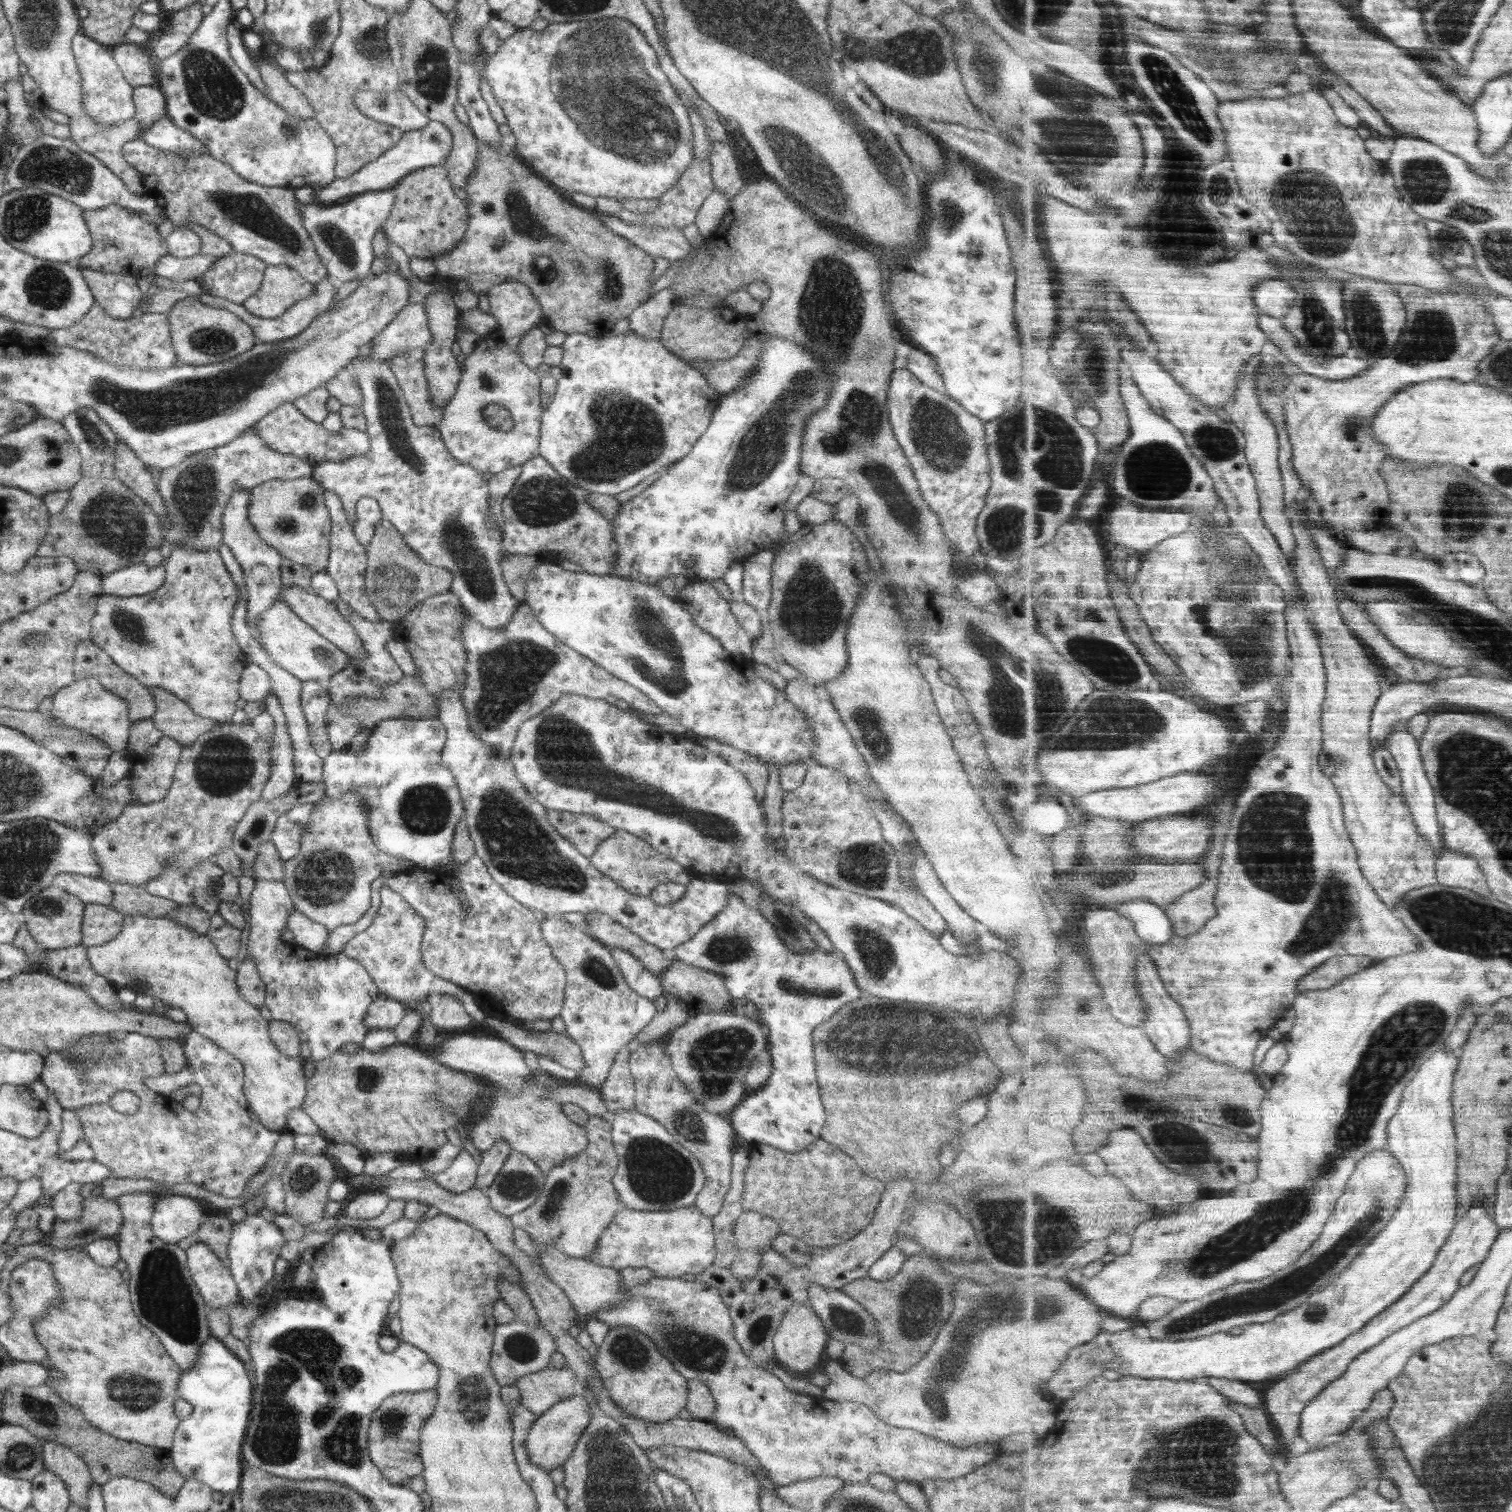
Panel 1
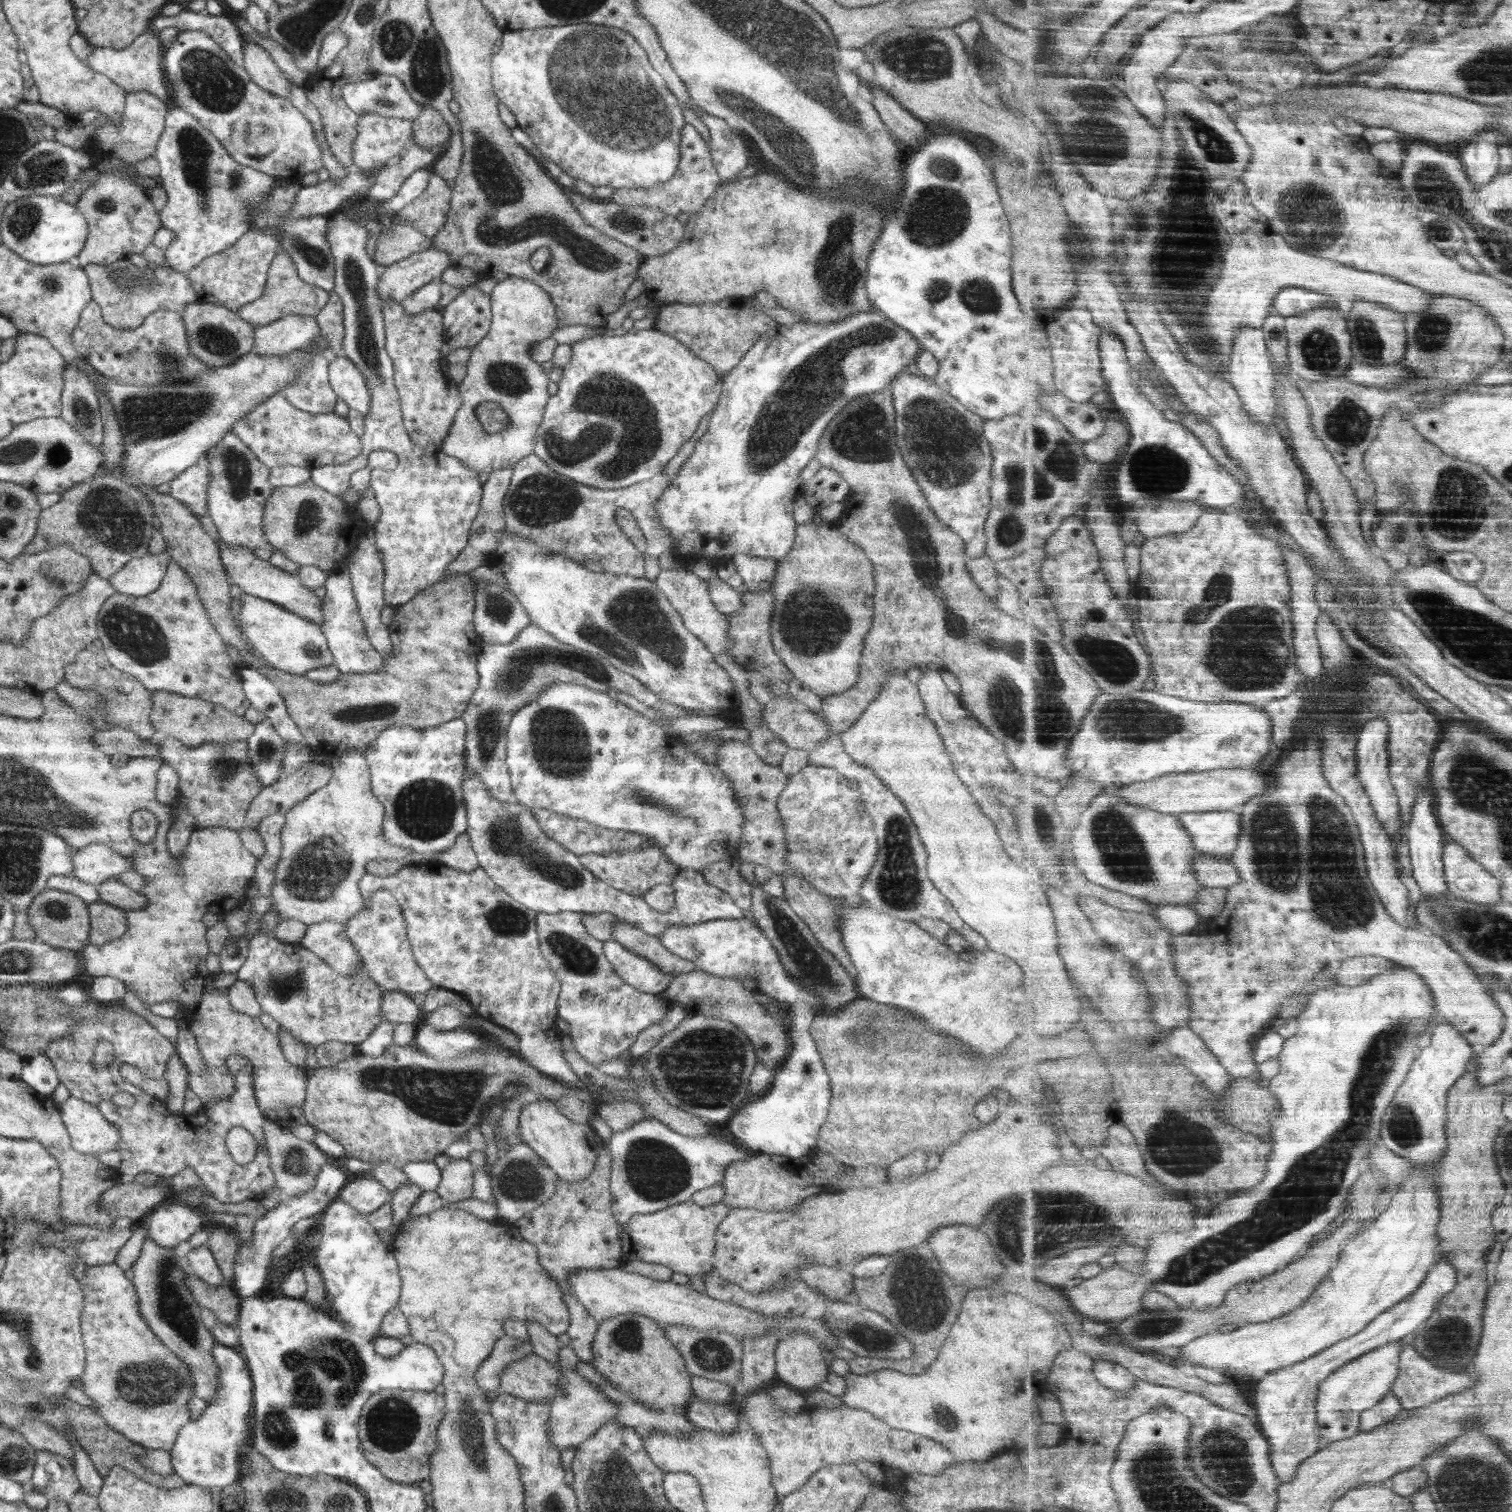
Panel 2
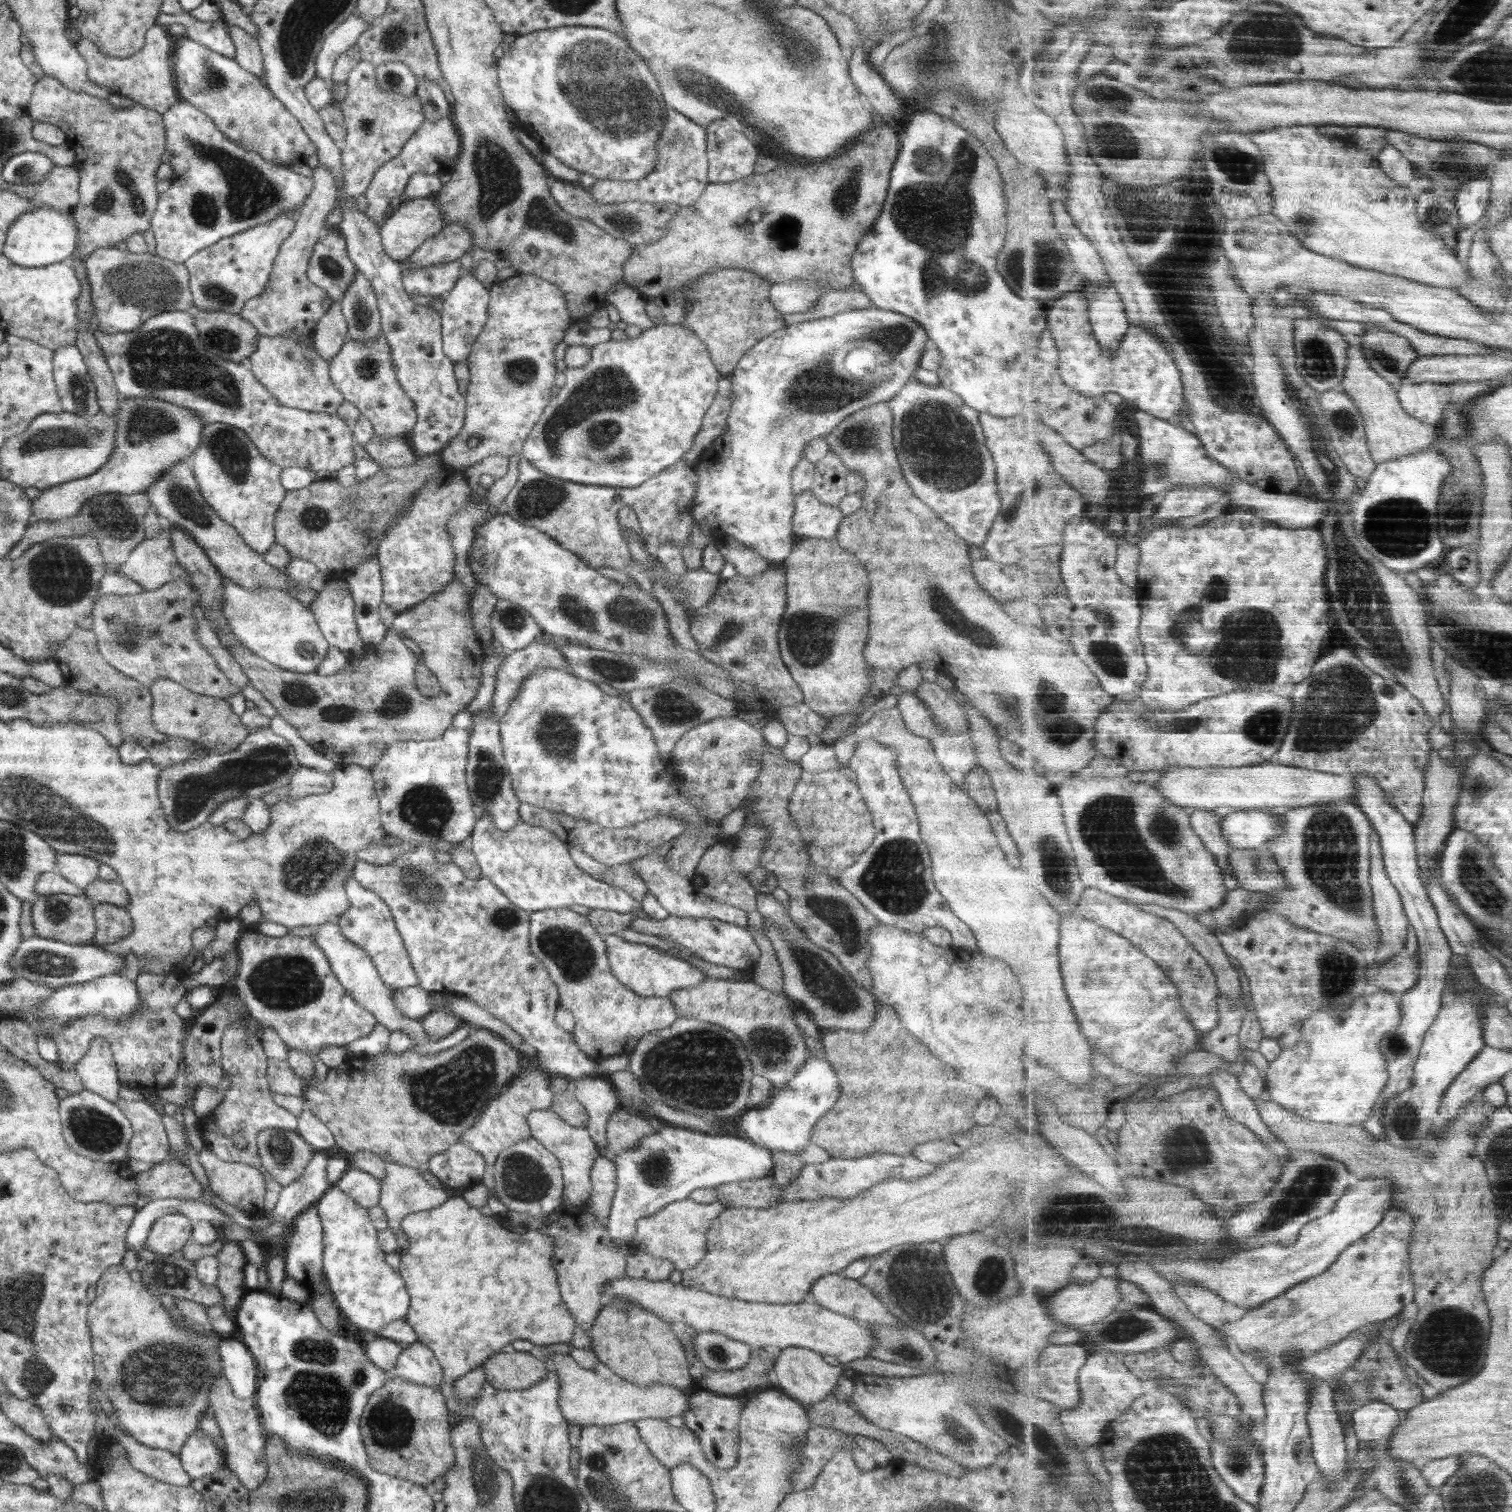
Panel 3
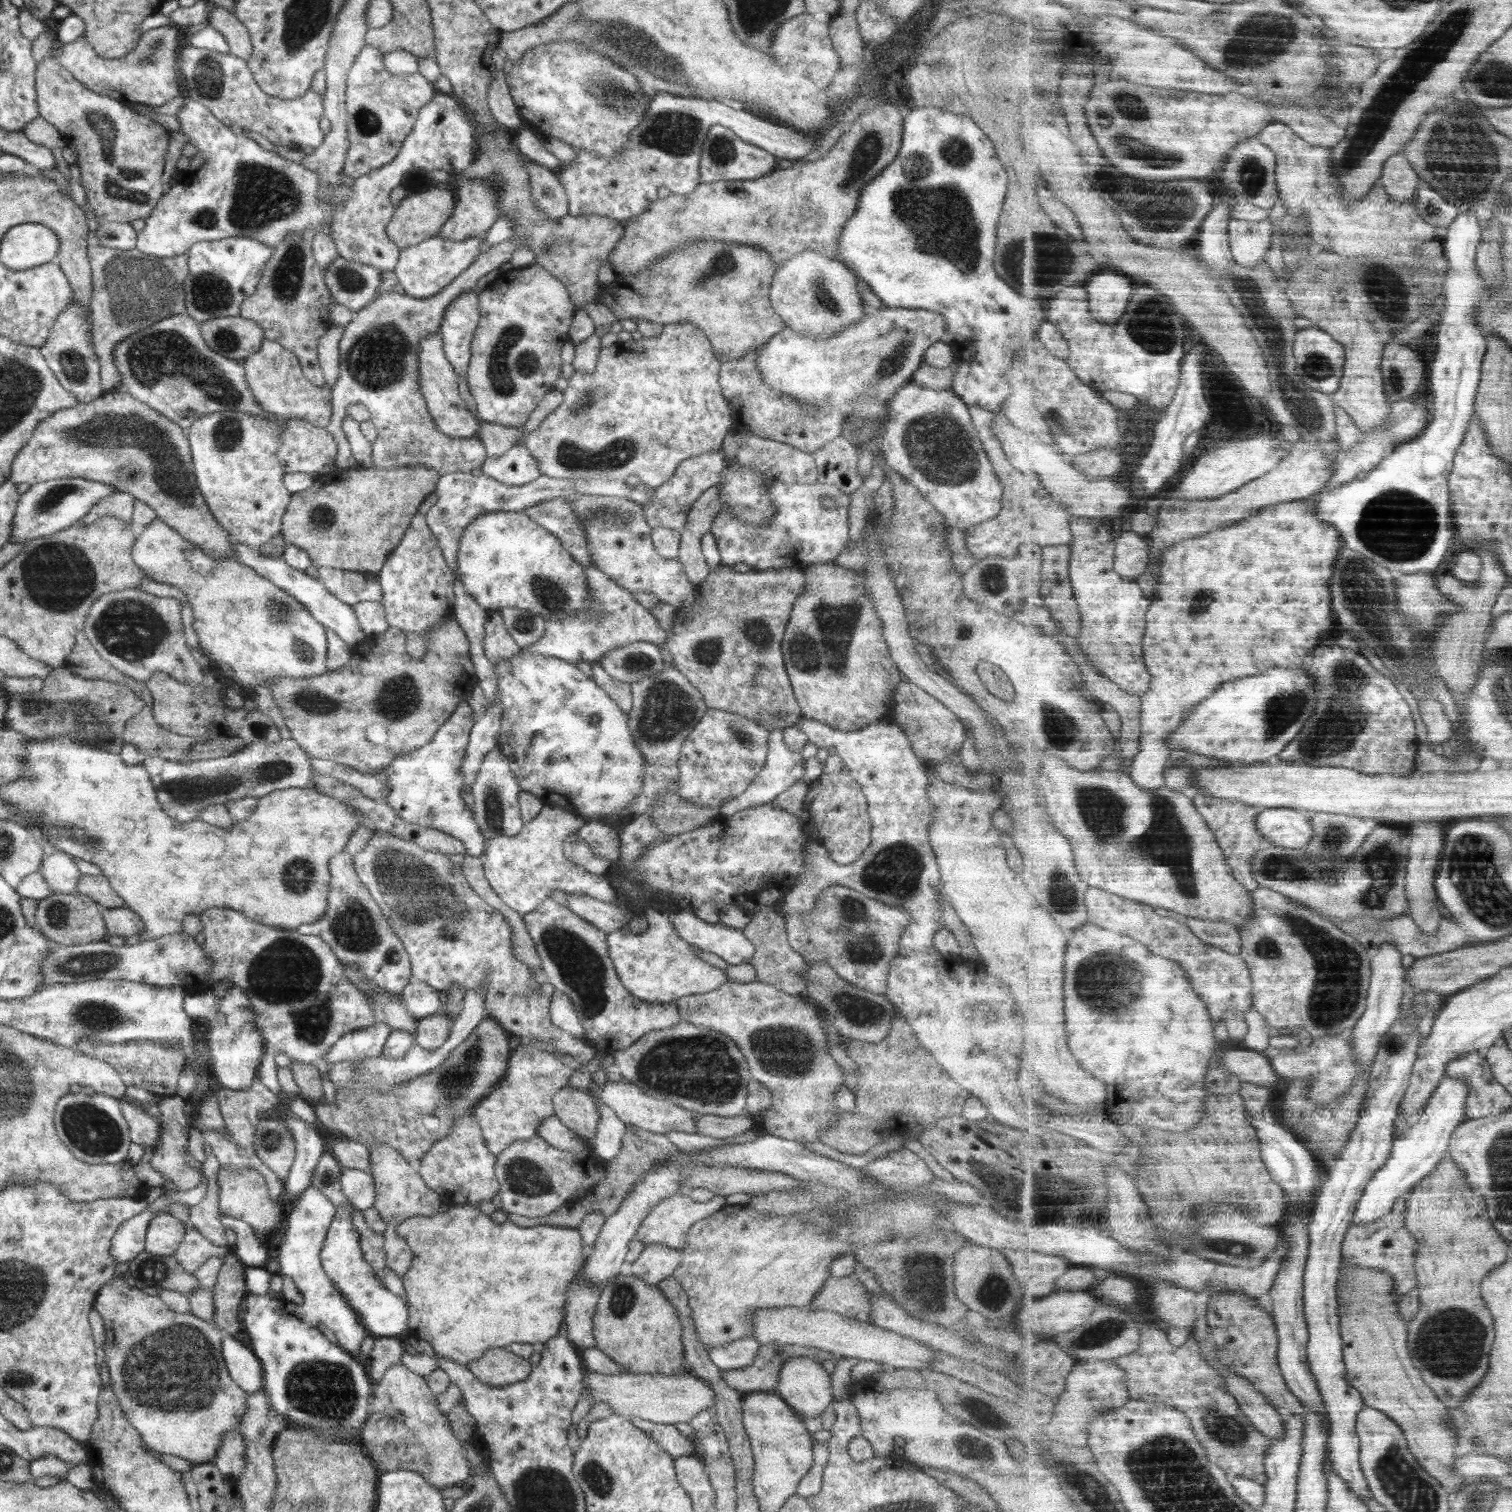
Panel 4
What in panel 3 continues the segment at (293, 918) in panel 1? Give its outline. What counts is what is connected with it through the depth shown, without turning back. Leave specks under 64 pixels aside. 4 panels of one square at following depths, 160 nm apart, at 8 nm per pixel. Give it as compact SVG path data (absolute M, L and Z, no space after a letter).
M325 922L317 925L317 931L313 934L313 941L326 955L332 973L336 975L338 982L359 1005L369 1010L376 1017L378 1023L383 1024L388 1030L409 1034L414 1045L426 1044L430 1041L419 1019L410 1019L398 1010L398 1007L394 1004L394 990L384 984L366 951L363 951L358 945L352 944L340 932L338 923Z

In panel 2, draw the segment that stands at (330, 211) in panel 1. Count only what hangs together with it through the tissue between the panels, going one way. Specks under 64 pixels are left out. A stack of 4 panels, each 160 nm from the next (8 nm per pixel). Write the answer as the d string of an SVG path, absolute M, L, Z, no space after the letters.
M431 168L415 170L398 189L398 192L385 203L379 203L368 198L359 202L360 208L356 208L356 214L342 214L335 212L329 215L328 234L326 241L330 245L336 266L334 274L335 290L340 297L343 306L345 335L342 340L342 357L349 358L356 368L366 379L366 386L370 391L369 411L364 415L365 431L361 436L362 452L351 461L342 464L327 464L314 468L311 471L311 482L318 487L334 493L340 499L344 499L348 491L350 475L361 468L368 466L368 455L373 450L389 450L398 457L396 469L383 470L374 468L371 470L372 491L374 491L381 513L378 522L375 524L375 543L380 554L383 556L385 568L385 579L383 580L383 595L388 605L397 608L416 596L422 589L430 588L431 584L440 580L446 573L446 568L450 566L450 561L454 560L466 548L469 539L469 530L478 514L481 505L483 485L478 479L478 473L468 468L458 459L444 454L441 445L429 444L421 447L412 442L408 436L401 408L399 405L399 394L395 387L395 378L392 359L387 354L385 348L385 326L383 323L383 301L377 294L378 282L382 269L366 254L366 229L364 222L368 217L377 220L381 214L396 215L402 208L405 208L410 201L418 198L428 186Z

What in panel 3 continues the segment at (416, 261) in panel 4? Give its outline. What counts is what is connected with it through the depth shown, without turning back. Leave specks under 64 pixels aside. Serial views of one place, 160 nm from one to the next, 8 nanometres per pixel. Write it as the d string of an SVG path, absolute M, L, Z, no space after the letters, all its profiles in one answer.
M407 258L398 262L401 264L403 288L409 296L445 296L463 272L458 258L444 264L418 267L409 266Z

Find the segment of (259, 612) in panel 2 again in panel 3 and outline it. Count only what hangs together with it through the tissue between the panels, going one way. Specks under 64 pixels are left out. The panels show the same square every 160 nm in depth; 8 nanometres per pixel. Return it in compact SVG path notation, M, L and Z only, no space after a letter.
M223 576L223 615L231 635L239 640L251 653L258 655L282 670L297 673L316 673L318 665L326 658L329 644L324 638L313 612L292 594L277 588L257 588L254 592Z

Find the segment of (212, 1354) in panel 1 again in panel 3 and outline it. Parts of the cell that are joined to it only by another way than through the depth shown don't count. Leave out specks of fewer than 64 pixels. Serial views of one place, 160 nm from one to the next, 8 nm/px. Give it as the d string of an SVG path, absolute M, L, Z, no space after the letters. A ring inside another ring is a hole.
M227 1337L222 1338L216 1351L233 1395L245 1401L253 1398L257 1389L257 1364L246 1345ZM202 1429L187 1436L186 1444L179 1452L183 1469L191 1476L191 1480L200 1480L217 1470L226 1467L225 1454L222 1454L215 1442Z

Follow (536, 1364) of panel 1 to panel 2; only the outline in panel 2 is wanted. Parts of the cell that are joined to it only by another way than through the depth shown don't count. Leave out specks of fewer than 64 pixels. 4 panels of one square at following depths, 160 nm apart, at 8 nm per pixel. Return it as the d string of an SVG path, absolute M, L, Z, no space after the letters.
M502 1335L495 1343L486 1360L482 1361L476 1371L475 1379L478 1386L485 1392L499 1389L502 1373L509 1364L522 1360L534 1353L531 1339L519 1339L510 1335Z

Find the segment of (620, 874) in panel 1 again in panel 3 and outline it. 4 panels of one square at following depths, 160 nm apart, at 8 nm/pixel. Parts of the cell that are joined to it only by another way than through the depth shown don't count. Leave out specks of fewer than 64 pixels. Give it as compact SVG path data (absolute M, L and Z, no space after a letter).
M573 846L569 849L572 860L586 874L597 877L598 880L606 881L614 887L625 890L634 900L640 904L646 893L649 892L648 887L642 878L637 875L632 867L632 863L622 863L616 866L606 866L590 855L587 855L579 846Z

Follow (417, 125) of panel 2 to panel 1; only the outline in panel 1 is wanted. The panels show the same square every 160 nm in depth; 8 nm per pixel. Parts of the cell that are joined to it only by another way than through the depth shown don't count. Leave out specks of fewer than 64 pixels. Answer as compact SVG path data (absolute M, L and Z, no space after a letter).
M430 120L429 123L420 130L412 130L403 133L403 137L392 148L389 148L382 156L376 160L366 163L358 172L348 178L335 178L328 186L322 187L319 194L315 193L314 202L329 207L338 204L338 200L346 196L357 195L366 191L381 191L392 189L395 184L404 178L408 173L425 166L442 164L453 143L452 133L440 121Z

